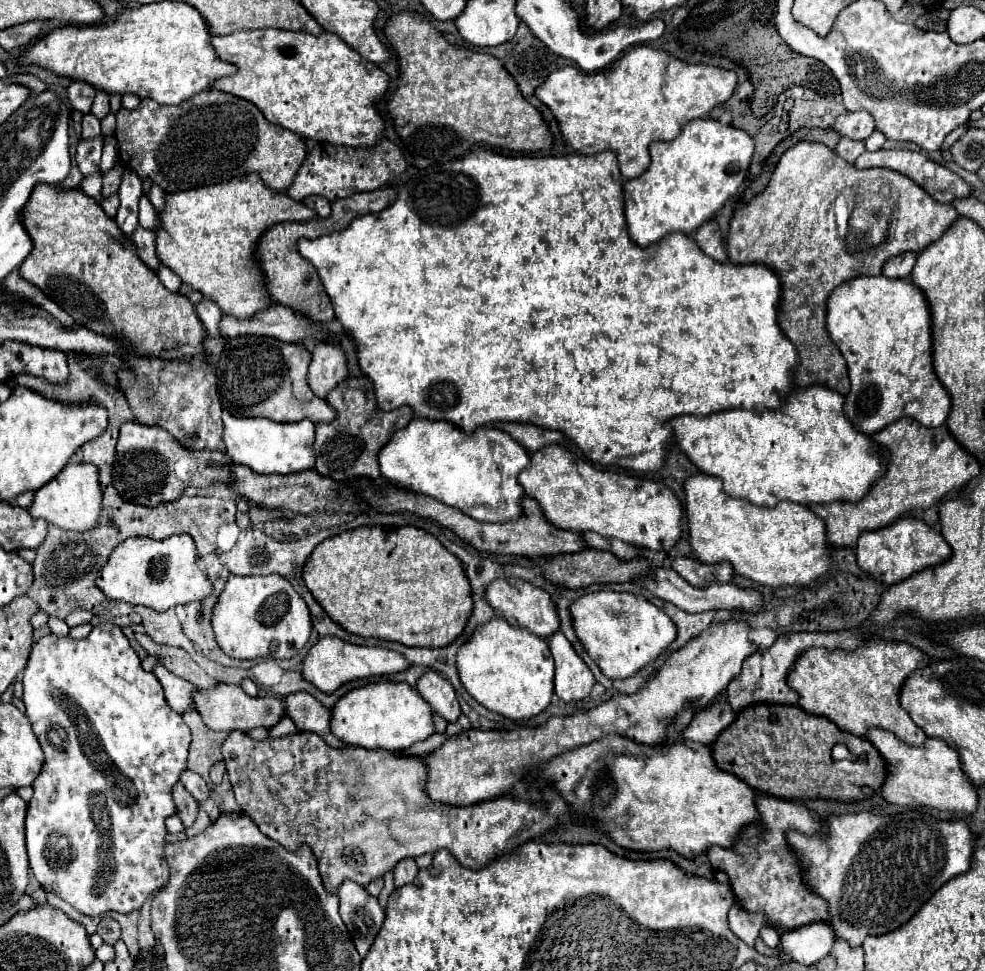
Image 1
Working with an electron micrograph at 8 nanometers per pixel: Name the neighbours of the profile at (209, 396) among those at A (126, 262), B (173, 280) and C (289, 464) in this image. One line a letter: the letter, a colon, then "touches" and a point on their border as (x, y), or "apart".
A: touches (168, 359)
B: apart
C: touches (222, 428)

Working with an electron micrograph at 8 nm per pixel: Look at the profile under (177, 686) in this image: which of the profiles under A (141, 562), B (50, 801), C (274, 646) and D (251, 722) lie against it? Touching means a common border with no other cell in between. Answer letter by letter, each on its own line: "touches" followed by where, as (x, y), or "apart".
A: apart
B: touches (164, 694)
C: apart
D: touches (191, 696)

